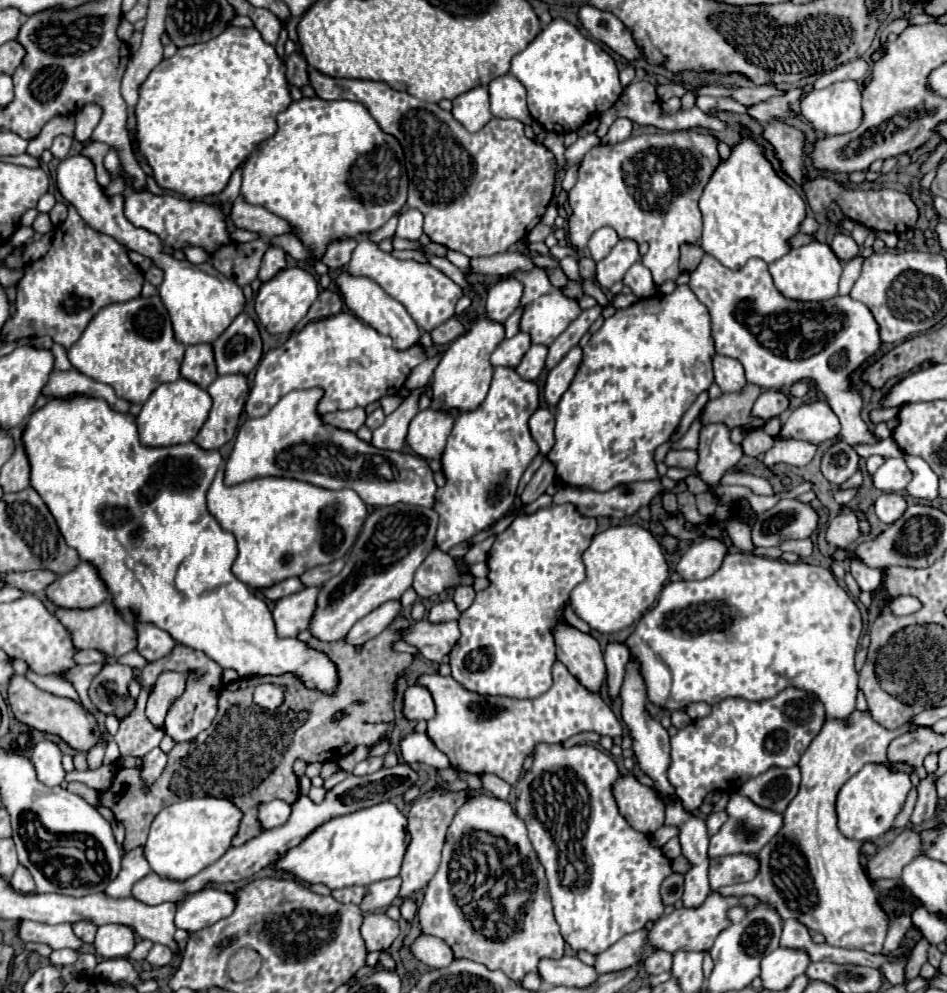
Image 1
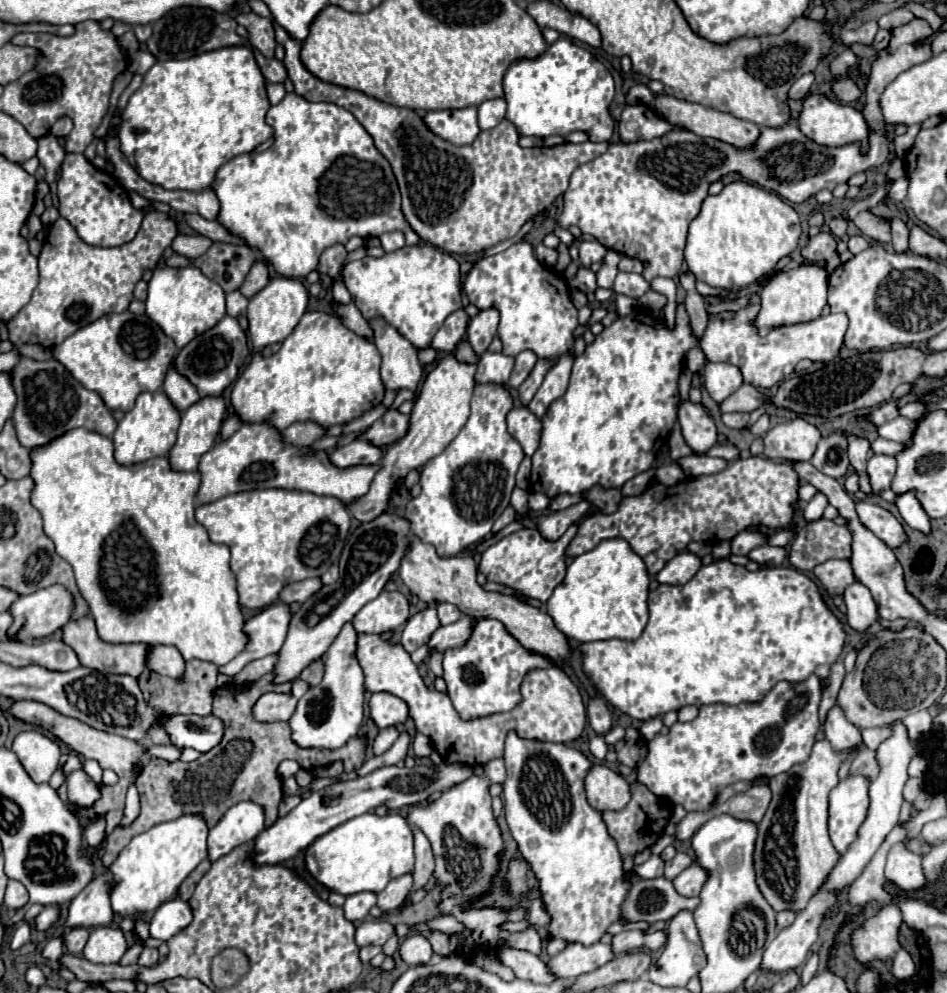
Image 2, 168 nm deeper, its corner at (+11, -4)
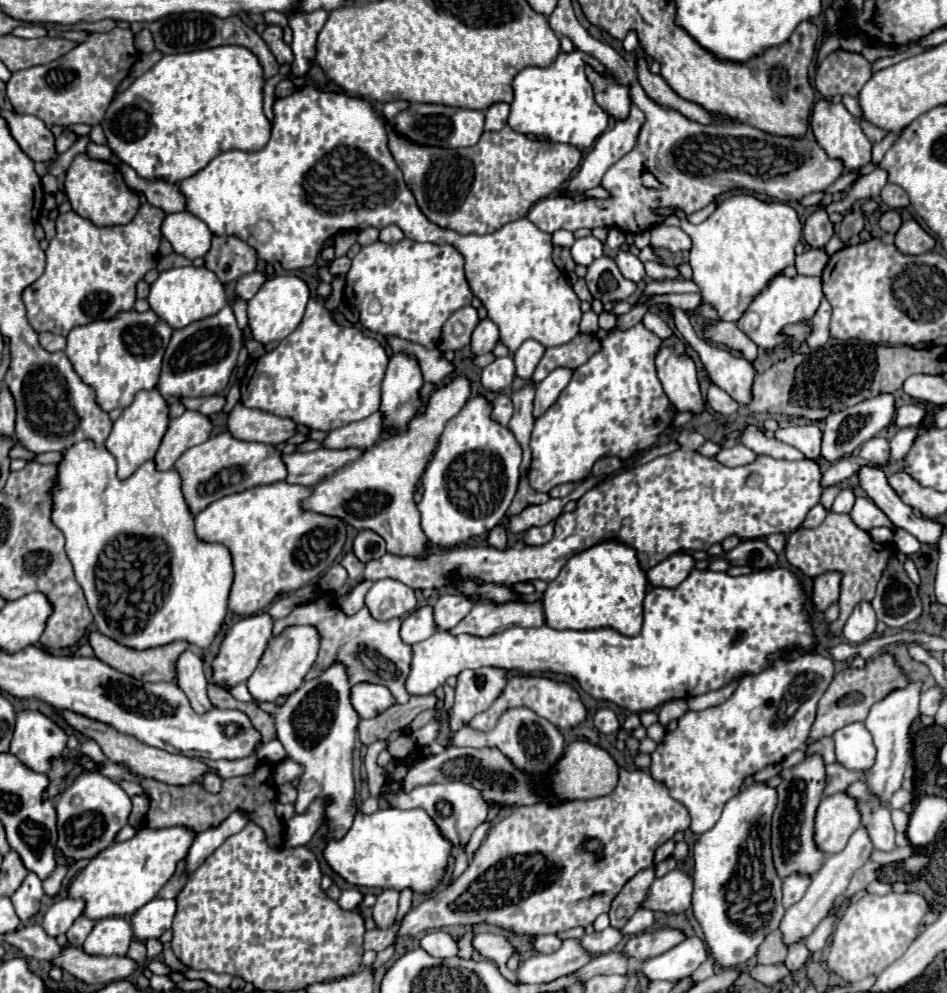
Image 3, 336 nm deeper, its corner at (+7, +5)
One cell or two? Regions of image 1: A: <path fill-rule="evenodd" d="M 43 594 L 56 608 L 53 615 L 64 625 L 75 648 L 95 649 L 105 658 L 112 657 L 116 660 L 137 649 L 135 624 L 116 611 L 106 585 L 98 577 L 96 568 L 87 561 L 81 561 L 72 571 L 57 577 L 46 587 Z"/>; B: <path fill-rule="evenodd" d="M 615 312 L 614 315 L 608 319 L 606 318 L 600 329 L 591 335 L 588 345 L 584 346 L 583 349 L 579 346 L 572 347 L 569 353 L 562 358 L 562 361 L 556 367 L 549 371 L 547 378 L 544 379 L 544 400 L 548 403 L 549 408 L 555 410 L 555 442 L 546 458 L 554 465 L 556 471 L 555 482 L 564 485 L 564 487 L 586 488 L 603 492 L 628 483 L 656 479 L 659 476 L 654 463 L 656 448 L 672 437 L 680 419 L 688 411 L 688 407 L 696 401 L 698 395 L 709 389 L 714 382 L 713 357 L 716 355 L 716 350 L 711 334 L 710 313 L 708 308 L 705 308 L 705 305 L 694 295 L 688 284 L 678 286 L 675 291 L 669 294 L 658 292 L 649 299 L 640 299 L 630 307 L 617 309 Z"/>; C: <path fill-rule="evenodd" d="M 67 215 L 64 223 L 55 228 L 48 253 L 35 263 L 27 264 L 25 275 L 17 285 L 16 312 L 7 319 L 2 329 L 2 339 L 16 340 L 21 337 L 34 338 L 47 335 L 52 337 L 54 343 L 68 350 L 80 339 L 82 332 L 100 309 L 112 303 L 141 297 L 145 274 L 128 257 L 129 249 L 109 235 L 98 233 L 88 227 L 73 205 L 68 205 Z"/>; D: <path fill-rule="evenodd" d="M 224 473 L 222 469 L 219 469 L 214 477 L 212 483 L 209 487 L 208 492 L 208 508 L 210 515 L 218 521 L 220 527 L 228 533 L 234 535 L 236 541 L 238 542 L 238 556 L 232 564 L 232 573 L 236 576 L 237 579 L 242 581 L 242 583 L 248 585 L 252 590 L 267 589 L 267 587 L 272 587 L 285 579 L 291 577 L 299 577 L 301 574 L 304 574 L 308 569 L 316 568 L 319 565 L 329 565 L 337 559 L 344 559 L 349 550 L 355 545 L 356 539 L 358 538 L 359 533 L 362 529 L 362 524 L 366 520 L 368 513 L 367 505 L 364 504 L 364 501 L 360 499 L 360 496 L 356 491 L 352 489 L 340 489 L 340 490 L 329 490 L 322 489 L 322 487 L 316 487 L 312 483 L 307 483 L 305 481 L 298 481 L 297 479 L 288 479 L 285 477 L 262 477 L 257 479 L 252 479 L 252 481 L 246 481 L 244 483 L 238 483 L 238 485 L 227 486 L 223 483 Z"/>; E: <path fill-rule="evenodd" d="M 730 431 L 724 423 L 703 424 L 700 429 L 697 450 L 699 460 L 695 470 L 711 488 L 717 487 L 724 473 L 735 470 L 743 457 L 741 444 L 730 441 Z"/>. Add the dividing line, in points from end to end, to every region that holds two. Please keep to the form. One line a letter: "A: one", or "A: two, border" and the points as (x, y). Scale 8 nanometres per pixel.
A: two, border (109, 596), (106, 600), (89, 608), (56, 608)
B: two, border (583, 349), (575, 375), (554, 408)
C: one
D: one
E: one

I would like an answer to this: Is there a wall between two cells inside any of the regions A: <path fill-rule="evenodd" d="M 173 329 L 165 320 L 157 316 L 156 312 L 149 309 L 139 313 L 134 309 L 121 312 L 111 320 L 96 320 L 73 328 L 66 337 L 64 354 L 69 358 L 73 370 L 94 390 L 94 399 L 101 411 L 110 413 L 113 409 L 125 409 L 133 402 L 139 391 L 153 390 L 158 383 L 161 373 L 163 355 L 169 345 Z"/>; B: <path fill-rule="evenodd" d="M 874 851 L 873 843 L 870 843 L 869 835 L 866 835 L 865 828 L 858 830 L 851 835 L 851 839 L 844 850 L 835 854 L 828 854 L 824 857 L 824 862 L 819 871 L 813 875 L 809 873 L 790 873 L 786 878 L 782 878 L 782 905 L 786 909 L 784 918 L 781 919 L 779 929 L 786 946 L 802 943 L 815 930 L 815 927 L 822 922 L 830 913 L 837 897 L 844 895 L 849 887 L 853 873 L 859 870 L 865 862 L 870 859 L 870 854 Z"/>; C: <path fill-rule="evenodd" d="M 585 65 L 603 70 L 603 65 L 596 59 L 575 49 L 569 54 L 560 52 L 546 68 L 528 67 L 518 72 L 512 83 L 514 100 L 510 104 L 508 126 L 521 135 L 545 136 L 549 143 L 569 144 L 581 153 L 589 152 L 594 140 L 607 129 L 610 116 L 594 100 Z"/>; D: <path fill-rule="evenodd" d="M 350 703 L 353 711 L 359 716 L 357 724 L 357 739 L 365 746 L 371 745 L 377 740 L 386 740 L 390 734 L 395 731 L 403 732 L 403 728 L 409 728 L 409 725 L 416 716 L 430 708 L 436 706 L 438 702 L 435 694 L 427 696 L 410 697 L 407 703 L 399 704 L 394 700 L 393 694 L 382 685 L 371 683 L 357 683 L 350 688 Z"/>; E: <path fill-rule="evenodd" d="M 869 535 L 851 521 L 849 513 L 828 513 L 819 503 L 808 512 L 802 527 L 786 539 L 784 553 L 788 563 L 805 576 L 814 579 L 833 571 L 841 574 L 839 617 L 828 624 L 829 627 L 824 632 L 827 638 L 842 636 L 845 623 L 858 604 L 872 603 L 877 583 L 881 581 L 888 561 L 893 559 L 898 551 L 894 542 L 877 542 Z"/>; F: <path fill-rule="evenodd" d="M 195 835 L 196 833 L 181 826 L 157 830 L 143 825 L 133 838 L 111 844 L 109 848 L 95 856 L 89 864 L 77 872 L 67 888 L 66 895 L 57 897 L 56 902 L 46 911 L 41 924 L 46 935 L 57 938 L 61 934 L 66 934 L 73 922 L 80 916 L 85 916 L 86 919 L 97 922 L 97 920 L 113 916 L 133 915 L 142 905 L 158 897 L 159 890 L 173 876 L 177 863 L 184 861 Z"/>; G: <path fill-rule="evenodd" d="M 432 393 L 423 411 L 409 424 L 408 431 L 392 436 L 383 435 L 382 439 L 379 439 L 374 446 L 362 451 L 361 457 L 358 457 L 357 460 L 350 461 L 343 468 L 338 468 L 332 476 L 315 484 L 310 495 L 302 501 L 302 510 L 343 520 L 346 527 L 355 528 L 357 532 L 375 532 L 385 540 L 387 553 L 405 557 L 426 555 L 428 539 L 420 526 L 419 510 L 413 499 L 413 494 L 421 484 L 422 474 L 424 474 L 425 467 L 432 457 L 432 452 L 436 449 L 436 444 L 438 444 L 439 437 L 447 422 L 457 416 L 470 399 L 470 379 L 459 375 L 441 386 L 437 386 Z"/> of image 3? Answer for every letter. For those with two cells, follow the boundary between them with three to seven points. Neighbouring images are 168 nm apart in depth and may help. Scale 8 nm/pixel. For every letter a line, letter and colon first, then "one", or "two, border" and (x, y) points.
A: one
B: two, border (812, 875), (810, 884), (802, 896), (786, 909)
C: one
D: two, border (396, 703), (390, 704), (373, 716), (359, 719)
E: two, border (827, 512), (814, 528), (802, 527)
F: two, border (64, 896), (76, 898), (82, 904), (82, 915)
G: one

